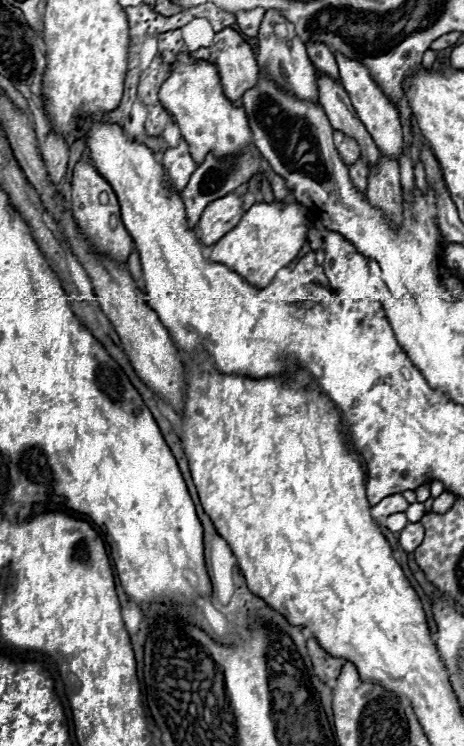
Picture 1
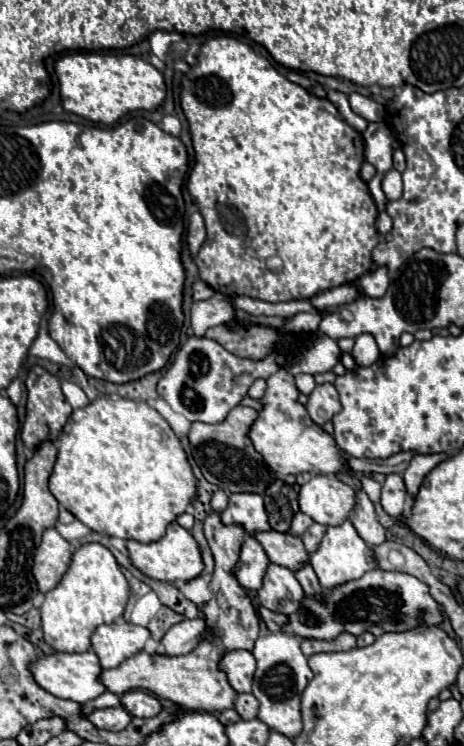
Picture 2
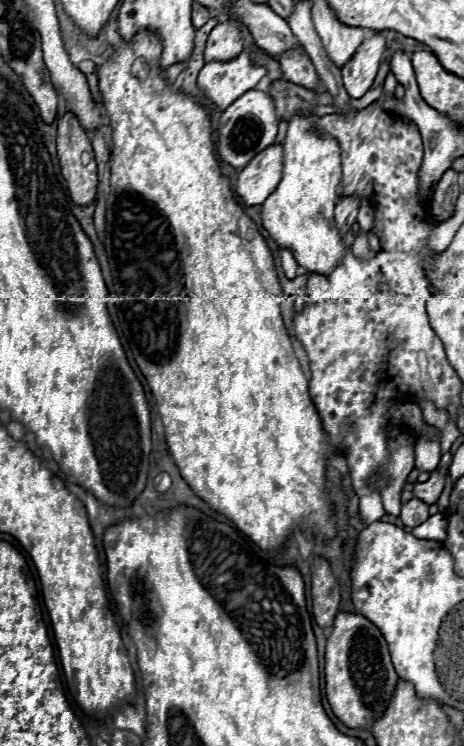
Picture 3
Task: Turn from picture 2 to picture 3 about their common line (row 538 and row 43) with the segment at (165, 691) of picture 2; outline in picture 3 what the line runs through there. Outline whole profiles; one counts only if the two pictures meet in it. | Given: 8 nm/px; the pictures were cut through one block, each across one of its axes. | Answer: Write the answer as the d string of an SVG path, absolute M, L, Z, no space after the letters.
M220 22L208 36L204 58L206 62L216 62L216 58L236 58L240 50L244 50L244 36L238 26Z

